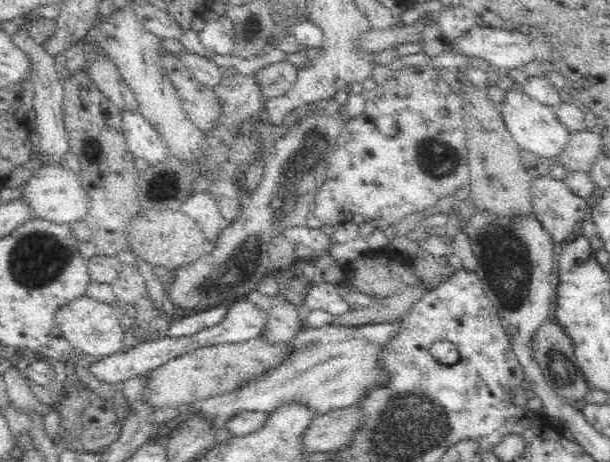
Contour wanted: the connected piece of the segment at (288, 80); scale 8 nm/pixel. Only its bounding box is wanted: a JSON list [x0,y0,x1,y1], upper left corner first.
[254,61,296,100]

